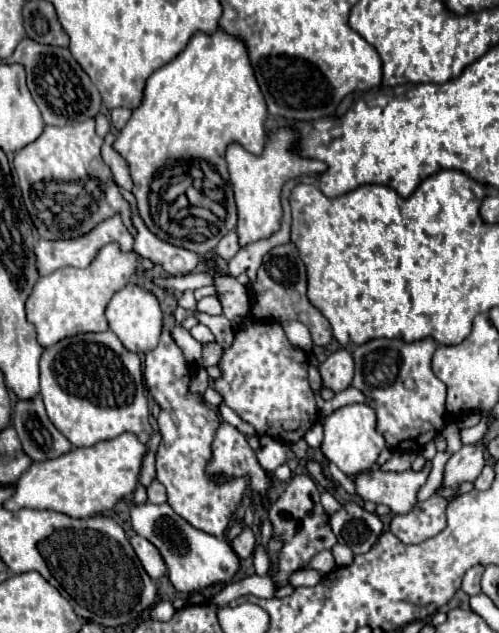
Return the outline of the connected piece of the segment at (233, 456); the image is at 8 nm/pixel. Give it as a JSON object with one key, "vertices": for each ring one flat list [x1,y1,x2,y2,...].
{"vertices":[[221,423,213,441,213,459,209,469,213,473,225,473,233,477,249,475,253,491,261,495,269,491,269,477,257,463,255,451,249,447,245,435,227,423]]}

